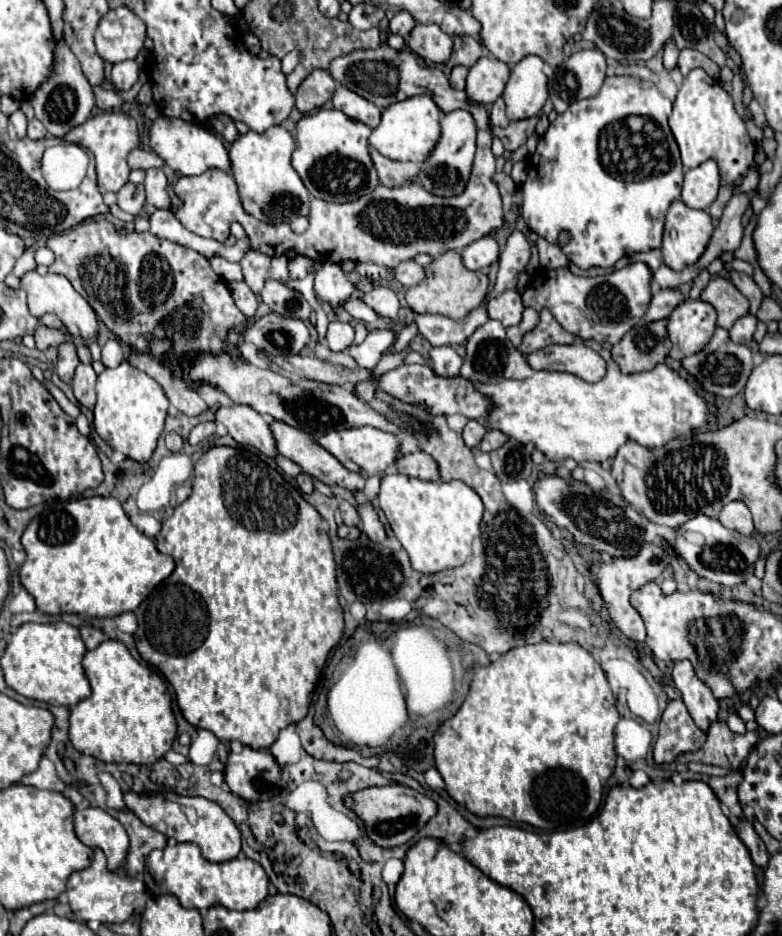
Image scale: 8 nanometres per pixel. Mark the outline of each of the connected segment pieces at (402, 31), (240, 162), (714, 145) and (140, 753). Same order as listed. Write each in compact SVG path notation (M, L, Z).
M400 11L390 19L390 33L398 33L406 39L414 25L416 25L414 17L410 17L410 13L406 13L406 11Z
M274 125L264 133L240 133L238 139L230 143L230 173L238 185L242 207L266 225L290 223L298 215L308 215L308 191L290 165L290 153L294 149L294 137L282 125Z
M692 69L676 95L673 102L672 113L668 117L672 135L680 147L682 163L686 169L698 167L700 163L714 159L720 169L722 185L734 185L740 177L748 173L754 165L754 141L750 139L744 121L734 111L732 97L726 89L706 75L704 69Z
M106 639L96 649L84 655L84 671L92 687L92 695L70 707L70 743L76 751L84 755L92 755L106 763L138 763L138 765L152 765L154 761L162 759L166 751L172 749L172 741L176 737L176 719L172 715L172 699L166 689L166 683L160 675L140 665L124 643Z

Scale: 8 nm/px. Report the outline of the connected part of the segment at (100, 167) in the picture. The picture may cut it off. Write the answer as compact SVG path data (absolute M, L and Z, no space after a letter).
M100 113L90 117L86 123L74 127L70 133L64 137L70 143L82 145L88 151L94 153L96 159L96 175L98 175L98 191L100 193L118 193L126 183L130 175L130 167L126 163L126 157L132 149L138 147L138 125L134 119L130 119L124 113Z

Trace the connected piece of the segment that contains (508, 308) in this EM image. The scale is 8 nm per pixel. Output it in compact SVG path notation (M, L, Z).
M504 291L500 297L488 301L488 317L498 319L504 327L514 327L522 321L524 305L518 291Z

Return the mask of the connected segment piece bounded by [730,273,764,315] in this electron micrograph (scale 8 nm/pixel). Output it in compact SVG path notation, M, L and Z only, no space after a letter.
M730 273L730 281L736 285L736 289L750 301L750 313L756 315L760 305L762 305L762 291L758 289L758 285L754 283L754 279L750 275L744 275L744 273Z

